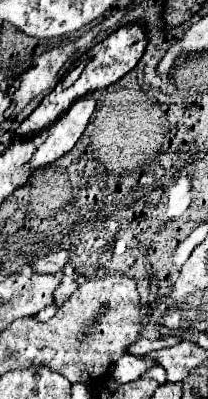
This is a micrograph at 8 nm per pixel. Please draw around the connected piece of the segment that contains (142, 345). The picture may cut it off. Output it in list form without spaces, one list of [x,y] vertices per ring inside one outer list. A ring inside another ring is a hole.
[[[141,337],[133,345],[129,345],[127,353],[145,355],[145,353],[149,353],[153,349],[161,349],[165,345],[177,345],[177,343],[181,343],[181,339],[177,339],[177,337],[165,337],[165,339],[147,339],[147,337]]]

